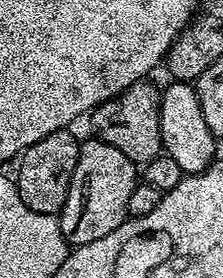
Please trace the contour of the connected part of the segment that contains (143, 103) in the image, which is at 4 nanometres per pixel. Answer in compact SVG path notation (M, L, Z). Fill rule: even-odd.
M145 80L130 84L118 96L106 100L96 107L87 119L91 137L111 144L122 152L131 162L143 164L154 160L162 152L162 132L160 131L160 96L161 87L151 86Z

